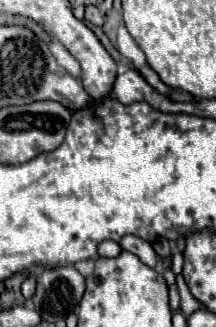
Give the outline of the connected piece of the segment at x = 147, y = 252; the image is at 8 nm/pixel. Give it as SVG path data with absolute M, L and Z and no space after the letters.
M124 235L124 239L120 241L120 247L124 251L130 251L130 253L138 255L140 261L146 263L148 267L156 265L156 253L154 253L154 249L152 249L152 245L148 241L144 241L144 239L136 237L136 235Z

